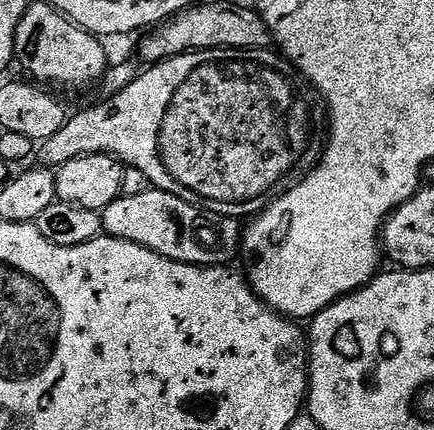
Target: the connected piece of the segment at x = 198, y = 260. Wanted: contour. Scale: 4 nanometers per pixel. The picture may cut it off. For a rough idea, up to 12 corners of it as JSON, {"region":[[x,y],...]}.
{"region":[[159,188],[103,208],[106,235],[173,262],[223,266],[236,217]]}

